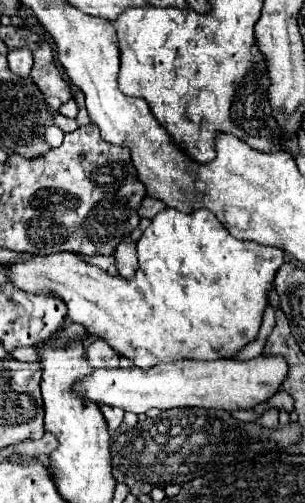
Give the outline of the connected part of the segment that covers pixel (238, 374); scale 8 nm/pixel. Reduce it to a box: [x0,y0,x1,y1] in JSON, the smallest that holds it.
[73,356,287,414]

